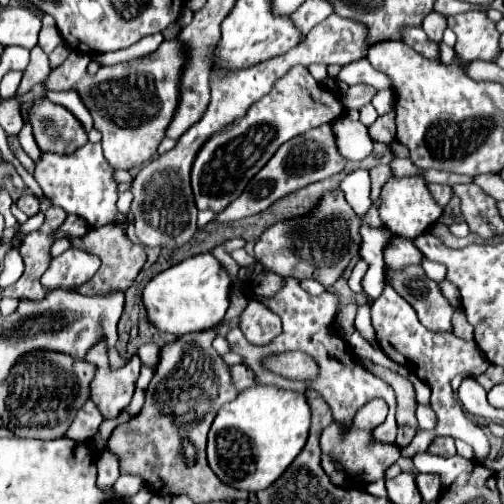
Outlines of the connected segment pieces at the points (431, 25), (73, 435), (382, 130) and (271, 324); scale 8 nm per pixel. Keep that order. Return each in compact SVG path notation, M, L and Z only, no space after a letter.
M429 13L425 19L423 19L423 31L427 33L427 37L431 37L431 41L439 43L443 39L443 31L447 29L447 23L445 23L445 17L439 15L439 13Z
M87 401L83 405L83 409L79 409L79 413L75 415L71 427L67 429L65 437L73 439L73 441L87 441L97 433L97 427L101 425L103 417L101 413L95 409L95 403L91 405L91 401Z
M391 109L389 113L385 113L383 117L379 117L371 127L369 127L369 135L375 141L381 143L391 143L395 139L395 109Z
M249 301L239 315L239 327L251 343L267 345L281 333L281 319L261 303Z

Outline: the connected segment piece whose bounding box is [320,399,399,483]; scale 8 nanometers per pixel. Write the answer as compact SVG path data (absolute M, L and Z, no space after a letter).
M373 399L373 401L365 403L357 411L353 427L351 427L351 431L347 435L339 435L339 427L335 423L331 423L331 425L323 429L323 433L320 436L322 453L335 453L337 457L341 457L347 473L353 479L361 479L365 483L385 479L385 469L399 459L399 447L395 447L395 445L383 445L383 443L373 443L371 441L371 429L377 427L377 425L381 425L385 421L385 415L387 415L385 401L383 399Z

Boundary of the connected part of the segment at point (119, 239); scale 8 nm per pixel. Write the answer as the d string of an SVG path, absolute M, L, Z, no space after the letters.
M103 225L103 227L91 227L87 235L71 239L73 247L79 247L83 251L95 253L101 259L101 267L97 269L97 273L93 275L93 279L89 283L83 285L83 295L107 295L113 291L125 291L137 277L139 269L143 267L147 255L143 245L133 243L121 229L117 229L115 225Z

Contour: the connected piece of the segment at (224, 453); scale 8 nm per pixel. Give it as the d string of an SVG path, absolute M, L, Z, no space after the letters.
M253 385L219 409L207 441L209 467L229 487L251 493L267 489L303 449L309 419L311 413L303 393Z

